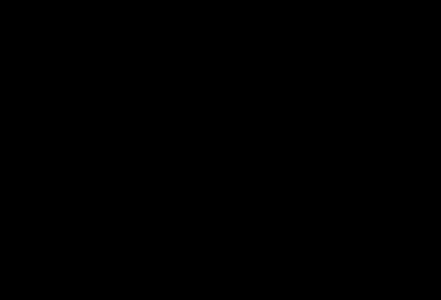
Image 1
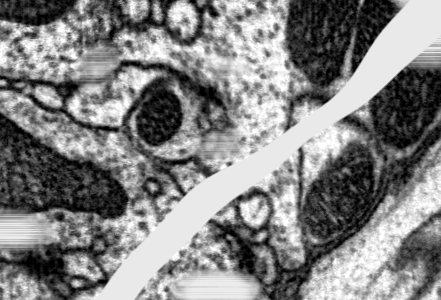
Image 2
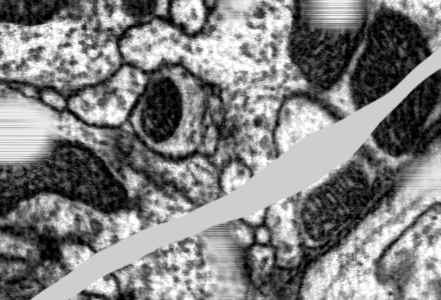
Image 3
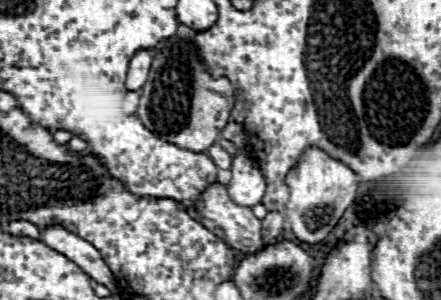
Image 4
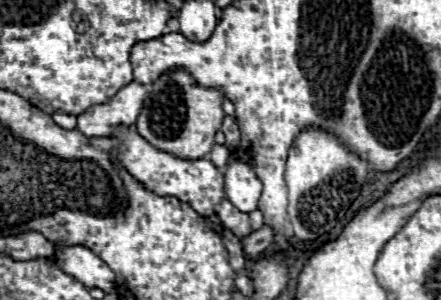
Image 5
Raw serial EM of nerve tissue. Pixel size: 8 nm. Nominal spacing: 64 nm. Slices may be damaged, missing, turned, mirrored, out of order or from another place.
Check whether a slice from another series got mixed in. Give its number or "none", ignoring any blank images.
none

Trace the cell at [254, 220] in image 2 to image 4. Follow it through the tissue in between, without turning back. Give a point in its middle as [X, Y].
[248, 187]

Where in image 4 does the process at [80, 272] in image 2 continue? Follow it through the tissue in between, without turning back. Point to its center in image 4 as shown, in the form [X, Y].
[79, 251]

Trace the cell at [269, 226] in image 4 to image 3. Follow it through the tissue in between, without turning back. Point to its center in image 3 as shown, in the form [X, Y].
[262, 258]

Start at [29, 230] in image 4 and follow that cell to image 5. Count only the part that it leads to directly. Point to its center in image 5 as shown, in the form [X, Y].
[21, 248]

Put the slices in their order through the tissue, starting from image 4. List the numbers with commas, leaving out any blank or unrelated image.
4, 5, 3, 2

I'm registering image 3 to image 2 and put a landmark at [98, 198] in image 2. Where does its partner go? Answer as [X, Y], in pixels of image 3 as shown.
[98, 192]

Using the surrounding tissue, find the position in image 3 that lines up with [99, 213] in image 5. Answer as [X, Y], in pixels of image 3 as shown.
[88, 196]

